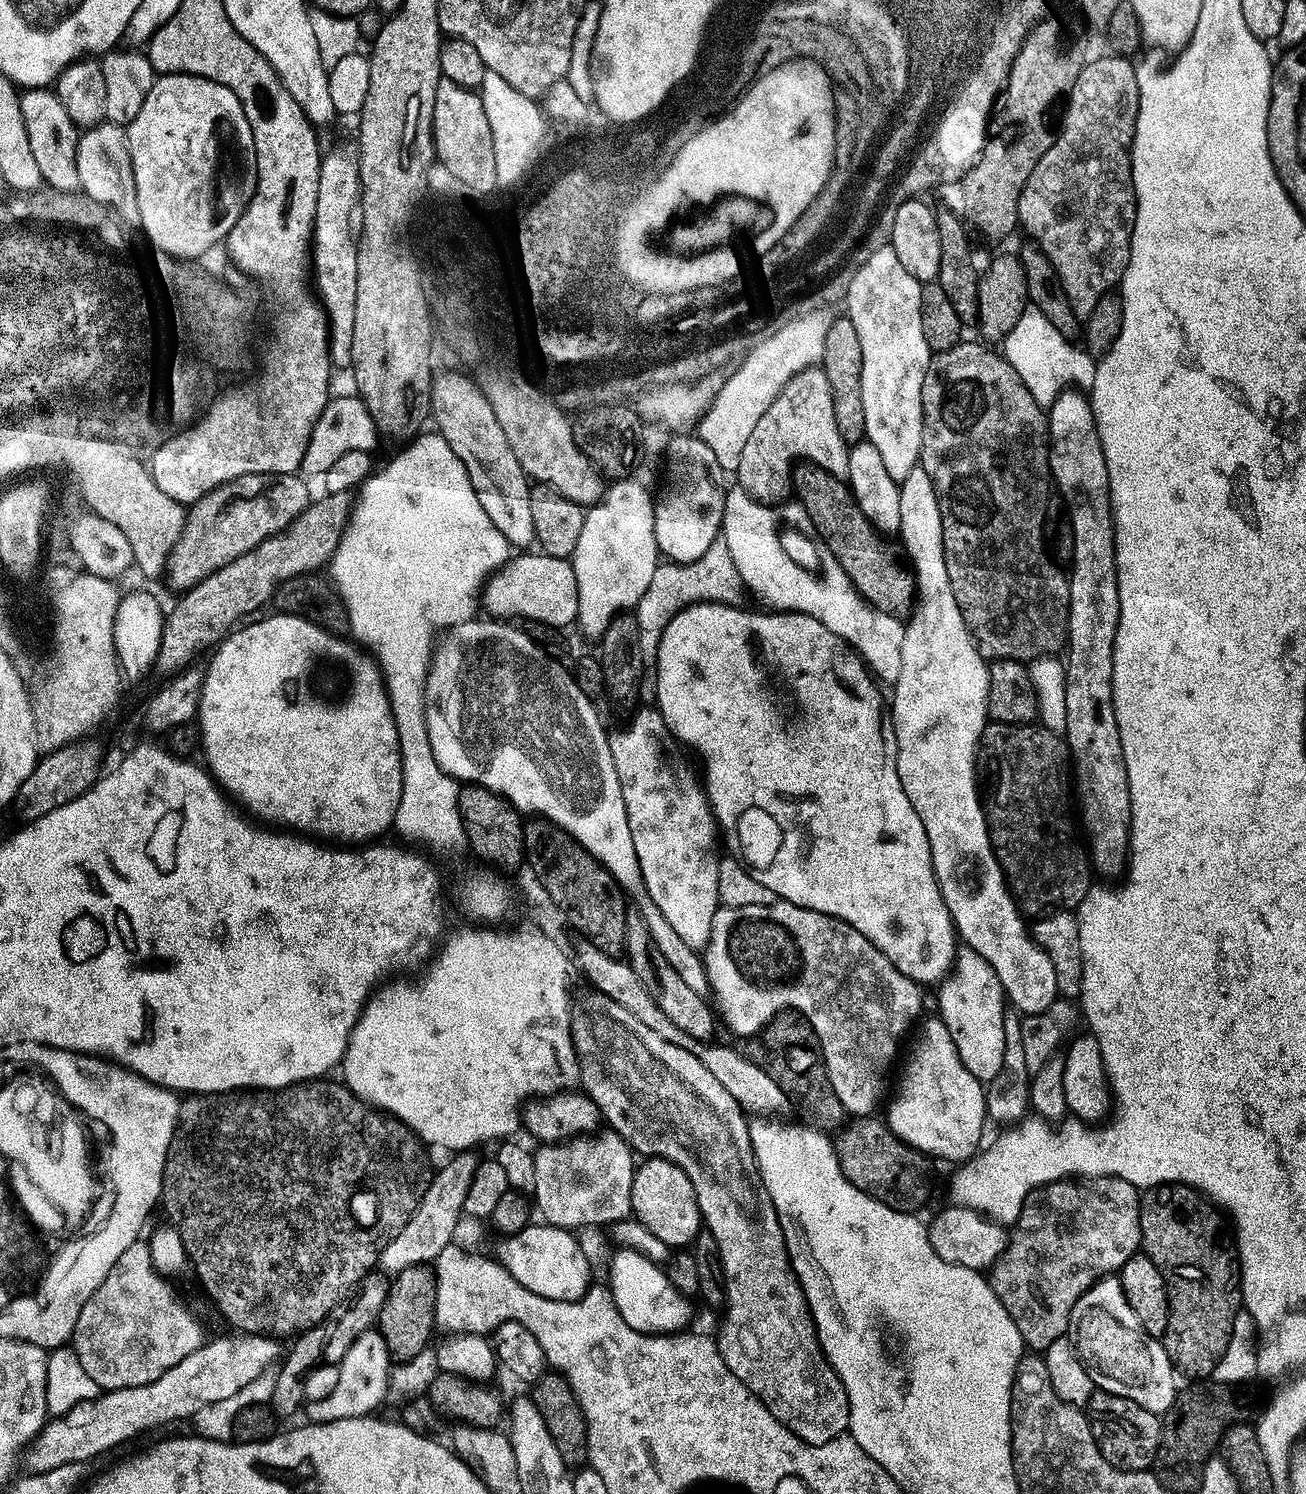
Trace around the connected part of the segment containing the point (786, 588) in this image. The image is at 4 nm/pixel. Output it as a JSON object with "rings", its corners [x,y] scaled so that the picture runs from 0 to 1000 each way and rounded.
{"rings":[[[566,325],[558,327],[553,359],[557,363],[566,386],[570,393],[583,400],[590,409],[613,410],[632,418],[634,415],[632,392],[624,384],[611,379],[602,371],[601,365],[597,361],[593,343],[592,339],[574,333]]]}

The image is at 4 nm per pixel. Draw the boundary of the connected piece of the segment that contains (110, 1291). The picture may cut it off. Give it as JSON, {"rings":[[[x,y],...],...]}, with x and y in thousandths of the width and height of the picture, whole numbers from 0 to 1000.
{"rings":[[[108,831],[100,834],[100,837],[90,842],[87,850],[84,850],[84,855],[81,855],[81,858],[75,861],[72,869],[66,871],[54,902],[60,906],[60,912],[63,912],[66,920],[69,920],[69,922],[72,922],[74,927],[80,932],[114,928],[157,900],[158,895],[152,882],[145,876],[141,876],[131,858],[119,849],[114,833]]]}

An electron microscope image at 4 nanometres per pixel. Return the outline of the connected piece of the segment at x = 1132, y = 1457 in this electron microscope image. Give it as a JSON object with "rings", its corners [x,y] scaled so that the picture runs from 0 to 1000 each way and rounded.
{"rings":[[[840,931],[835,950],[838,965],[841,971],[844,971],[844,976],[847,976],[850,981],[860,985],[878,985],[884,981],[888,965],[891,963],[891,954],[886,946],[858,934],[851,934],[849,932]]]}

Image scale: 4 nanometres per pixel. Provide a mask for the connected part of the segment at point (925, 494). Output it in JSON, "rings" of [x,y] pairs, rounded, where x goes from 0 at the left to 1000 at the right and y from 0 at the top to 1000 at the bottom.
{"rings":[[[702,312],[694,321],[689,324],[689,330],[691,331],[691,352],[688,357],[688,361],[692,361],[692,367],[695,369],[695,372],[698,374],[697,377],[698,382],[701,386],[701,396],[703,398],[703,404],[701,406],[696,416],[694,419],[692,430],[691,432],[691,450],[685,459],[686,467],[681,469],[681,481],[686,486],[686,496],[688,497],[688,518],[691,521],[691,526],[694,529],[694,534],[697,534],[697,537],[700,539],[700,542],[703,542],[703,548],[706,548],[706,553],[709,553],[709,561],[712,564],[712,569],[714,570],[714,576],[715,577],[715,582],[717,583],[717,589],[719,590],[720,597],[722,599],[723,605],[727,609],[729,616],[734,623],[734,627],[742,635],[748,637],[760,647],[761,651],[764,653],[764,657],[769,661],[769,665],[771,667],[771,671],[782,681],[788,681],[792,679],[801,679],[804,676],[804,673],[807,673],[809,669],[812,669],[810,663],[810,654],[807,650],[807,645],[804,644],[804,640],[801,639],[801,636],[798,636],[793,632],[793,629],[790,627],[788,619],[786,618],[786,614],[778,606],[778,602],[775,600],[775,596],[772,593],[772,589],[769,586],[767,580],[764,577],[764,574],[760,568],[760,562],[757,558],[757,548],[755,541],[752,537],[752,530],[749,527],[749,517],[747,516],[747,505],[750,503],[750,495],[754,487],[758,484],[757,479],[757,463],[758,462],[758,454],[757,453],[757,445],[753,439],[750,438],[750,434],[747,433],[747,429],[742,424],[742,420],[737,414],[737,410],[734,408],[733,401],[730,400],[730,394],[727,392],[727,384],[724,384],[724,368],[723,367],[723,358],[721,357],[721,341],[718,339],[718,331],[715,328],[715,323],[712,320],[712,317],[709,317],[707,312]]]}

